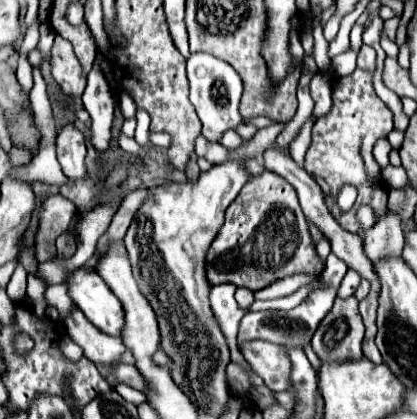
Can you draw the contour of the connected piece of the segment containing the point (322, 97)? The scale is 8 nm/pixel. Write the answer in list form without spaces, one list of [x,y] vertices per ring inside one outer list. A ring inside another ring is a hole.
[[[316,74],[313,76],[312,82],[310,82],[310,96],[316,100],[316,106],[314,106],[314,114],[312,118],[316,120],[316,116],[322,116],[330,110],[330,78],[326,74]]]

